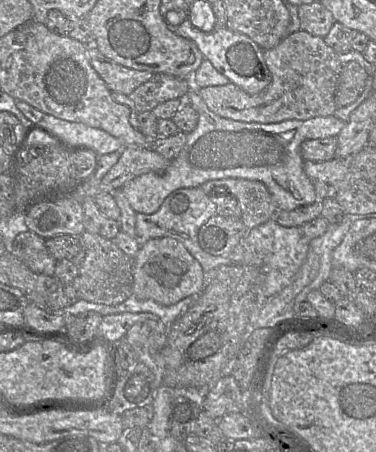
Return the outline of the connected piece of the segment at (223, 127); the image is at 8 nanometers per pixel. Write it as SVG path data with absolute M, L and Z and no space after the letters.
M191 87L185 102L198 114L196 128L187 134L186 144L163 174L147 173L127 182L122 192L136 213L157 212L164 200L182 188L201 187L211 180L238 178L263 183L278 211L292 211L319 199L304 172L301 144L306 140L337 136L346 122L334 115L275 124L246 123L224 119L209 110L199 90Z

